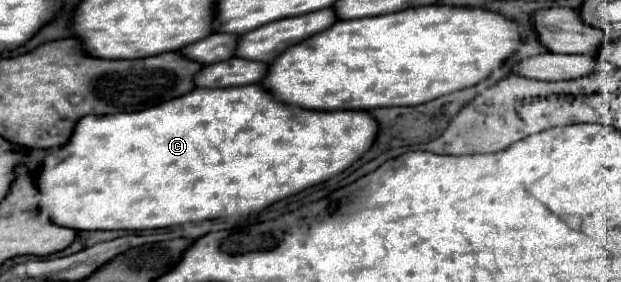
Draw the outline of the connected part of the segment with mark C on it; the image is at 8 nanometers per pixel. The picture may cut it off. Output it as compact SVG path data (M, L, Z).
M262 84L236 86L236 88L196 88L192 94L184 94L184 98L172 98L172 102L162 102L160 106L150 106L140 112L118 112L112 116L84 116L76 124L76 134L64 144L60 154L54 154L40 170L36 180L40 190L40 208L46 218L60 222L74 230L154 230L168 228L188 222L204 222L214 218L236 218L258 214L264 208L272 206L282 198L290 198L306 188L318 186L344 170L348 170L356 160L360 160L376 142L378 120L366 110L306 110L298 106L290 106L286 102L276 100Z

